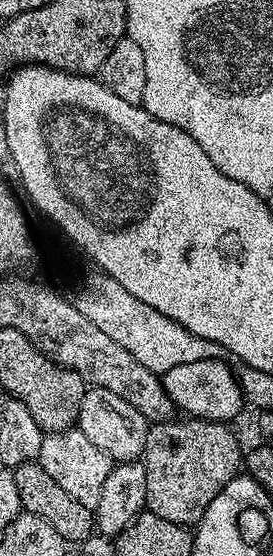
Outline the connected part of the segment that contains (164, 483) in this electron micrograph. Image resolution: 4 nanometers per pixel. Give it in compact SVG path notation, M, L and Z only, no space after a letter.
M174 418L154 423L150 427L143 453L147 474L145 506L148 511L176 524L195 526L200 522L207 506L211 506L211 501L215 499L215 494L219 494L219 490L223 490L227 482L238 479L243 468L243 447L241 448L236 434L229 427L225 422L200 418Z

